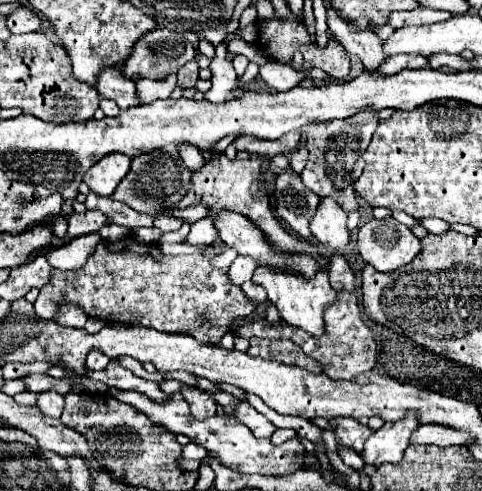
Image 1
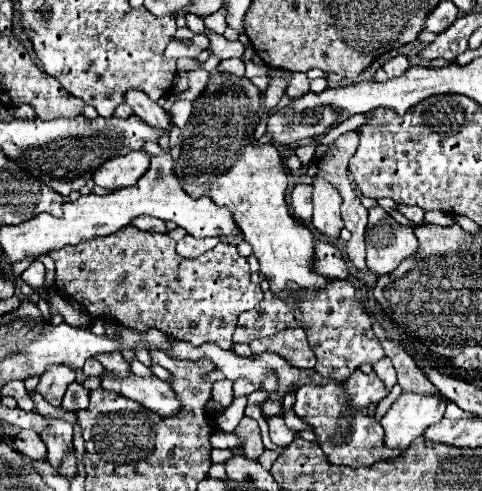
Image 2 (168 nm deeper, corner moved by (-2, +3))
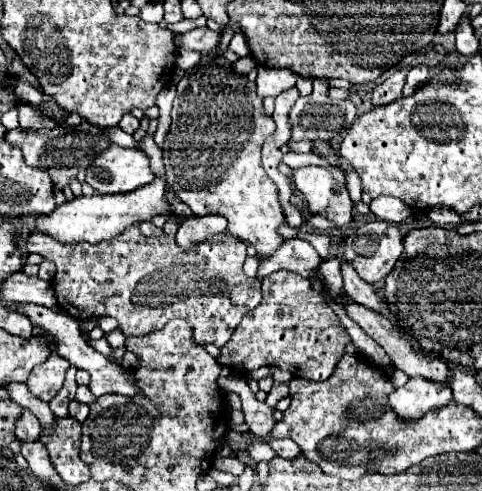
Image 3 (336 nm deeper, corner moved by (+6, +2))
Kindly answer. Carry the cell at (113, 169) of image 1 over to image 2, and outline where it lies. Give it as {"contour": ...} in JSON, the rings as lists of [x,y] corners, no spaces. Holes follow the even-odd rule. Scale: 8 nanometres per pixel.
{"contour":[[[132,151],[128,155],[120,155],[116,159],[108,159],[102,167],[94,173],[94,183],[106,187],[110,191],[134,185],[150,165],[150,157],[144,151]]]}

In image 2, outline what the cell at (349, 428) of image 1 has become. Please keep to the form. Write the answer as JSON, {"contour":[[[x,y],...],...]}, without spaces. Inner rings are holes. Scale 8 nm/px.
{"contour":[[[360,369],[354,371],[344,385],[342,383],[328,383],[328,385],[308,385],[300,387],[296,391],[296,403],[294,411],[298,417],[302,417],[308,425],[314,427],[314,433],[318,437],[318,445],[330,459],[330,463],[346,465],[346,467],[362,467],[372,465],[380,459],[392,459],[400,455],[400,451],[388,451],[384,447],[382,437],[384,431],[376,419],[370,419],[366,415],[366,405],[370,403],[370,397],[384,397],[388,395],[388,389],[384,389],[384,383],[378,379],[376,373],[364,375]],[[344,395],[350,395],[352,403],[344,403]]]}

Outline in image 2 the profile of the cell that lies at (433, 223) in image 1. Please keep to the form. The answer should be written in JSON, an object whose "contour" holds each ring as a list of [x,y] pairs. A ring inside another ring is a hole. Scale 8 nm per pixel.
{"contour":[[[398,205],[398,211],[402,215],[406,215],[410,221],[414,221],[416,225],[424,223],[424,211],[420,207],[408,207],[408,205]]]}

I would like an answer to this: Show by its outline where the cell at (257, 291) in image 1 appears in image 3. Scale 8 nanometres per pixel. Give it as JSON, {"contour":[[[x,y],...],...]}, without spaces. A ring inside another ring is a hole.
{"contour":[[[292,238],[292,240],[286,240],[284,244],[280,244],[274,254],[260,258],[258,278],[264,278],[282,268],[308,278],[308,272],[312,272],[312,268],[320,266],[320,262],[322,262],[322,258],[306,240]]]}

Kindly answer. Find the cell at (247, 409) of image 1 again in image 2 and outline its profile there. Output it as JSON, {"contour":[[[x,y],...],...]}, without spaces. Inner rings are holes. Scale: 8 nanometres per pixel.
{"contour":[[[268,415],[268,417],[264,417],[264,421],[268,425],[268,433],[270,433],[272,443],[276,443],[278,447],[286,447],[294,441],[294,433],[286,427],[282,415]]]}

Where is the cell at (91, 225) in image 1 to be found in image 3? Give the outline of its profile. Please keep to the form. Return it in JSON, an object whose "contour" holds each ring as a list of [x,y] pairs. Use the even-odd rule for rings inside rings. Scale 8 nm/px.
{"contour":[[[144,136],[140,140],[140,148],[148,154],[152,160],[152,170],[156,174],[156,180],[144,188],[138,188],[136,192],[124,194],[124,196],[104,196],[104,194],[94,194],[94,196],[80,196],[74,198],[72,202],[64,202],[62,206],[56,206],[56,210],[48,216],[40,216],[34,220],[34,226],[40,232],[50,234],[52,238],[64,242],[64,244],[74,244],[74,242],[90,242],[98,244],[102,240],[110,240],[112,236],[118,236],[126,226],[142,220],[152,220],[156,214],[162,214],[166,218],[176,218],[168,212],[170,202],[164,198],[166,194],[166,182],[164,182],[164,164],[162,164],[162,150],[154,144],[154,136]]]}

